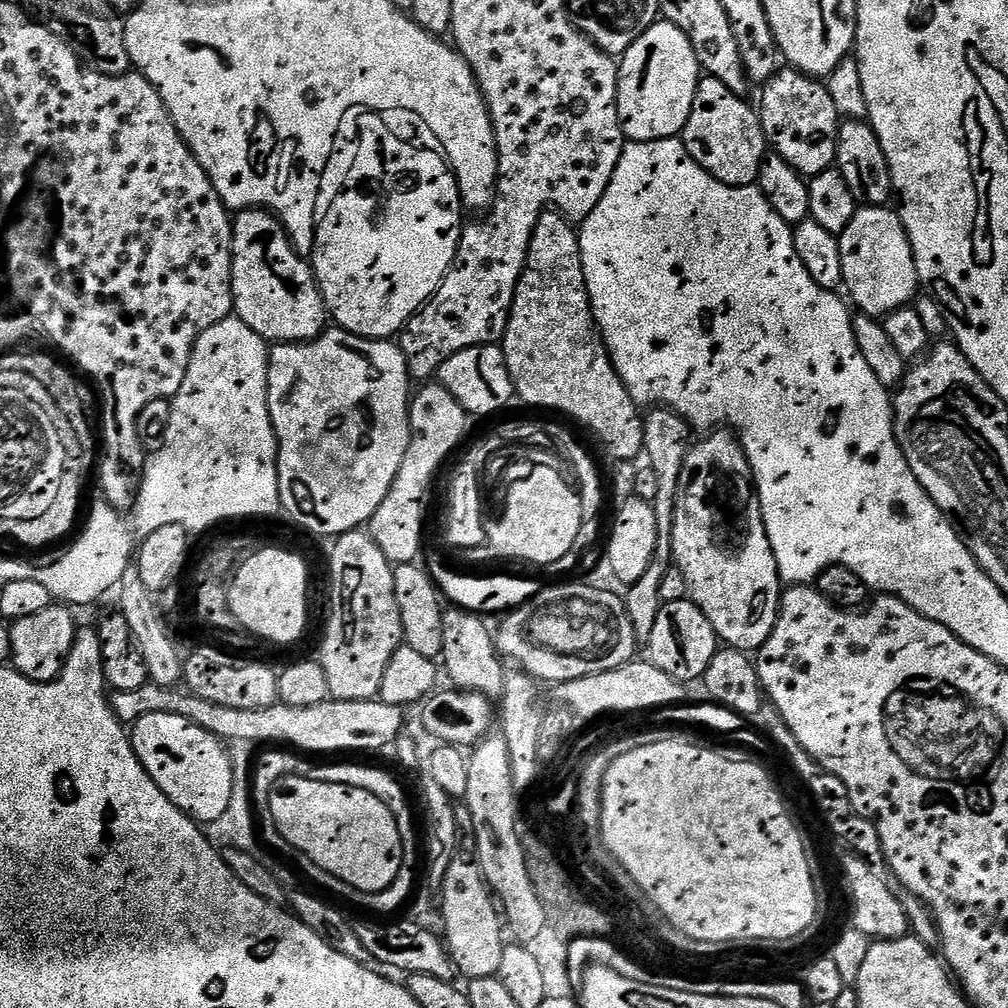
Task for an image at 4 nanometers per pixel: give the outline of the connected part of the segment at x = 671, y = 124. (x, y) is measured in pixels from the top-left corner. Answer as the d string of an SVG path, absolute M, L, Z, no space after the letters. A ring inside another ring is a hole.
M657 22L637 38L619 57L618 67L618 118L625 137L632 142L650 142L651 140L671 140L683 133L694 106L694 94L702 79L702 69L695 57L690 38L675 24Z

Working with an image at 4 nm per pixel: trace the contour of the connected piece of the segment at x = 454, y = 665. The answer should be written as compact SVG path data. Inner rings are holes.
M455 606L443 613L444 629L442 629L442 668L448 671L457 689L466 692L481 692L489 698L500 698L504 694L505 661L502 659L494 639L493 629L483 624L481 617Z

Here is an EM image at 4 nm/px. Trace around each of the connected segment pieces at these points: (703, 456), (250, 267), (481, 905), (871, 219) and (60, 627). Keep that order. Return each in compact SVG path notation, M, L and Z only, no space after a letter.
M712 430L705 436L708 437L697 439L688 450L688 473L676 501L672 531L674 564L682 570L682 574L686 574L689 597L693 604L699 606L702 614L706 614L717 637L729 648L755 654L766 638L770 638L778 622L782 595L778 562L766 534L756 481L752 478L752 463L744 455L743 444L731 430Z
M245 208L232 221L232 306L234 315L266 342L305 344L319 338L329 323L311 263L296 251L279 216L267 208Z
M454 862L449 866L444 885L438 892L438 912L442 917L442 936L446 941L448 955L452 957L459 975L464 975L468 980L497 975L506 947L506 932L502 927L501 913L494 903L493 893L480 871L479 863L471 863Z
M888 206L857 207L850 226L839 233L842 250L843 287L852 295L851 303L857 304L866 316L883 318L888 313L911 305L921 287L920 275L914 262L908 231L900 220L899 211Z
M54 602L46 610L38 610L38 614L30 614L30 618L15 621L8 634L12 643L11 667L39 684L48 684L55 680L64 668L64 660L76 641L78 623L76 624L75 618L72 617L72 612L71 607Z

